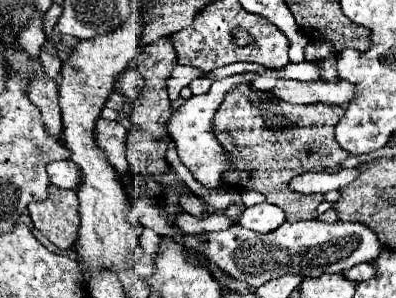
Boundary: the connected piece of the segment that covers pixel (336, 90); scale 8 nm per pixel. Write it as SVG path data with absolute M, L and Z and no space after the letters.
M256 77L252 87L258 91L270 91L288 103L328 103L328 105L348 105L356 95L356 85L350 81L290 81L274 77Z

